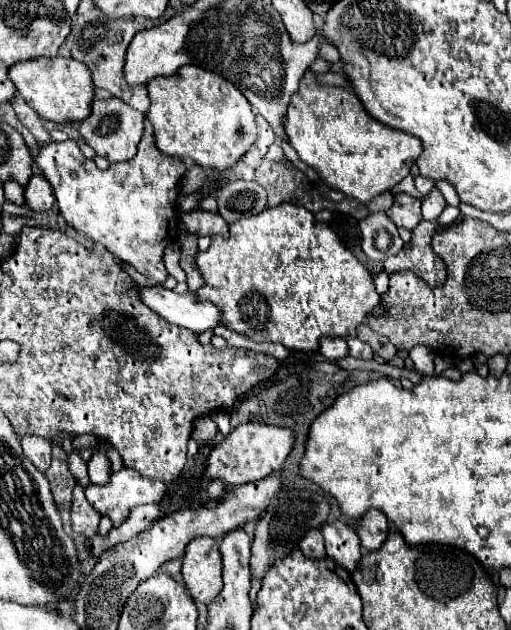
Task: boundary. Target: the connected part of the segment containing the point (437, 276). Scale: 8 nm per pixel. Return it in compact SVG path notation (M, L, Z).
M421 221L413 231L411 241L405 244L397 255L393 255L385 261L385 271L395 273L395 271L409 269L417 277L427 279L427 283L431 287L443 283L445 265L431 249L431 237L433 237L435 229L437 229L437 221Z

